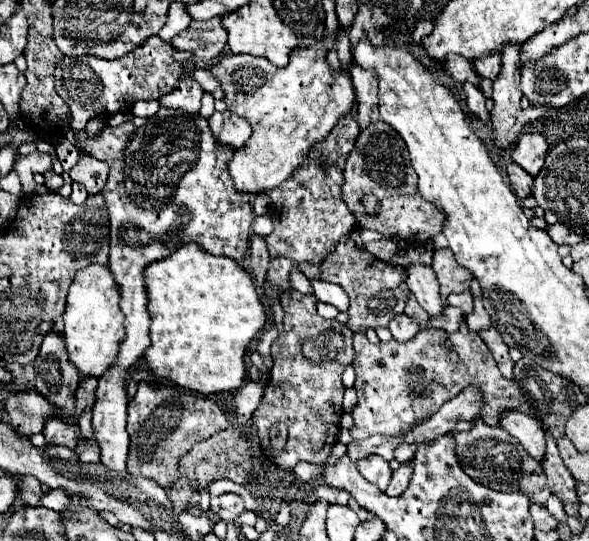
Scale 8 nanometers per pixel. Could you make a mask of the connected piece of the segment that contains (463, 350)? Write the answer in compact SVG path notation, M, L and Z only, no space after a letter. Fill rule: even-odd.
M465 320L460 325L459 333L455 333L455 341L453 335L429 327L419 331L415 339L407 343L389 341L373 345L365 335L355 335L353 349L353 365L357 373L355 389L359 397L351 413L355 419L351 429L353 439L407 433L411 425L417 425L419 421L437 413L443 403L451 401L451 397L457 397L469 385L477 385L483 391L483 409L479 419L487 425L499 425L499 417L505 411L529 413L529 403L523 397L519 385L501 375L485 341L479 337L479 333L469 330ZM449 349L457 353L455 363L447 359Z

